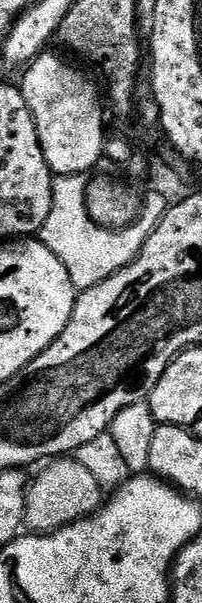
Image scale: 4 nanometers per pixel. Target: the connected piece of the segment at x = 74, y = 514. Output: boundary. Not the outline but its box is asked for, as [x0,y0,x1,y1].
[25,458,104,534]

